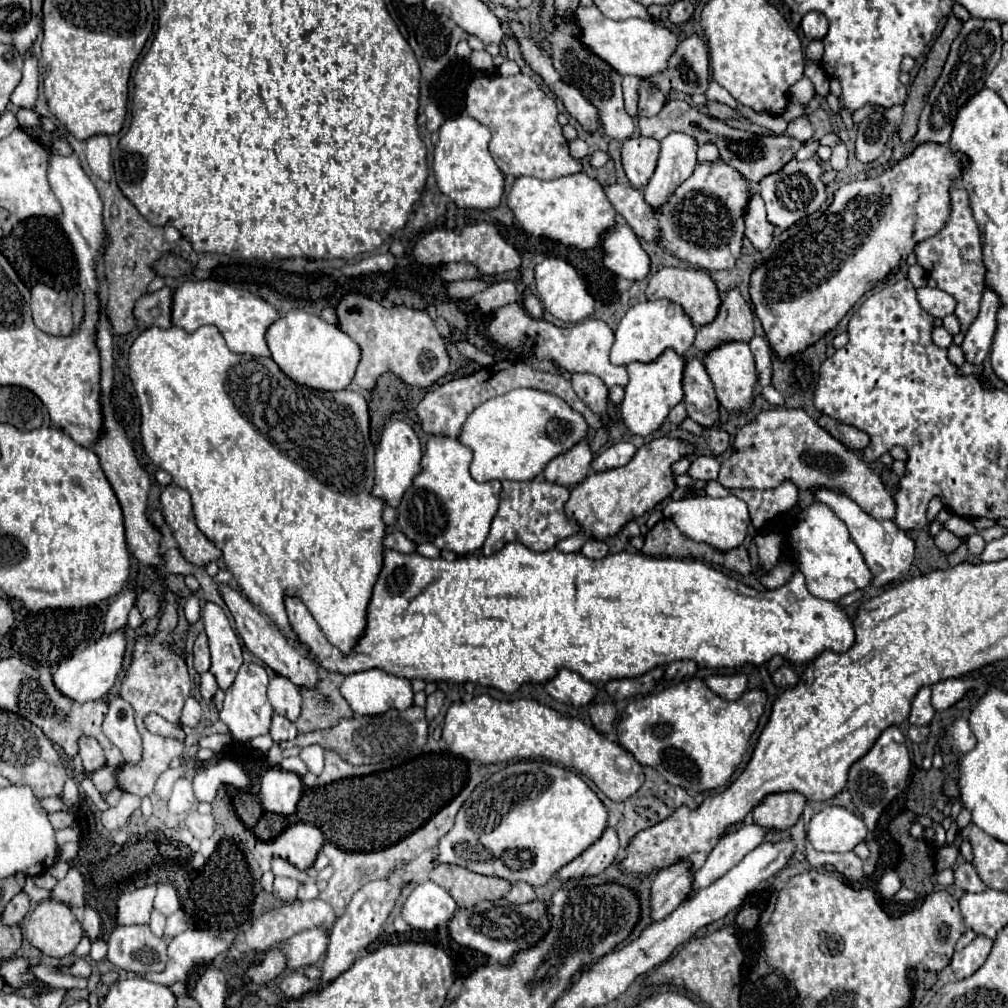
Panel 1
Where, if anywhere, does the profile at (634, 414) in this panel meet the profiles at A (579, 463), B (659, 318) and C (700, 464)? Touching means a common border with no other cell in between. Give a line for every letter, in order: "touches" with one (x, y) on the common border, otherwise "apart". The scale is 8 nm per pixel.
A: apart
B: touches (657, 358)
C: apart

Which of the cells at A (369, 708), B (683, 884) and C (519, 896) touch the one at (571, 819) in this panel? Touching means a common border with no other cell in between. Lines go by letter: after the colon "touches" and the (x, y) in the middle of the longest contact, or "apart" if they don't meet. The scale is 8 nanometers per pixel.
A: apart
B: apart
C: touches (525, 882)

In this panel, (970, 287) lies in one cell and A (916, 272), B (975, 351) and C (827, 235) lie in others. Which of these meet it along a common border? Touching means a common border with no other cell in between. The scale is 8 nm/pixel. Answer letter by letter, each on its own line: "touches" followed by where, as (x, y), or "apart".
A: touches (923, 268)
B: touches (978, 309)
C: touches (943, 223)

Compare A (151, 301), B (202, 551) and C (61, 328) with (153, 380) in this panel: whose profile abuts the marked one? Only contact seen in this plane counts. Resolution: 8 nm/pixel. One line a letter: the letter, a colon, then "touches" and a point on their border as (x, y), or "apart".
A: touches (158, 327)
B: touches (195, 521)
C: apart

